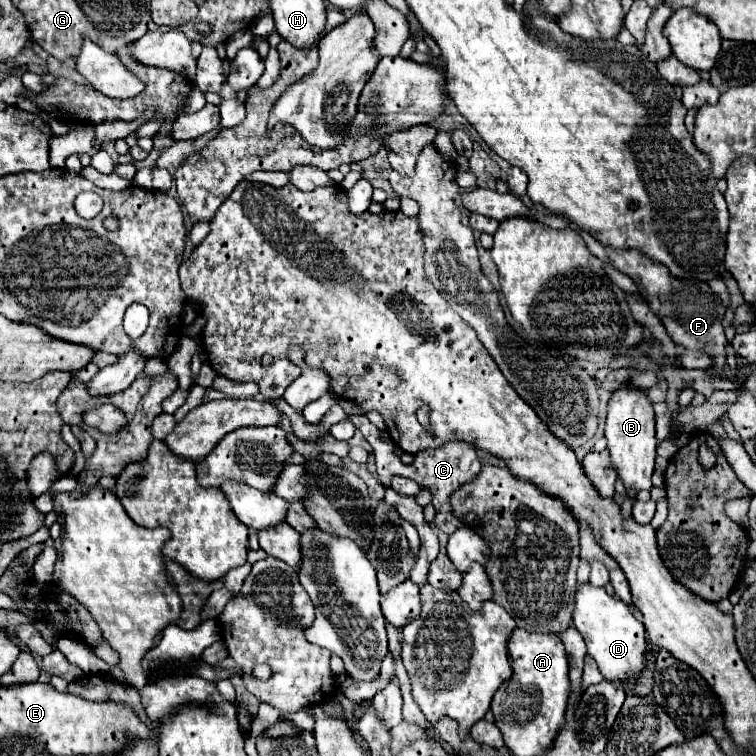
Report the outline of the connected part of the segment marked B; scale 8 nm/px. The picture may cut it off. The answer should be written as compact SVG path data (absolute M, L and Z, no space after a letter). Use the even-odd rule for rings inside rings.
M620 385L608 405L608 417L604 435L608 441L608 451L612 465L616 467L618 479L624 483L626 489L634 489L636 493L652 489L652 473L654 473L654 459L656 459L656 437L654 437L654 411L648 397L630 385Z

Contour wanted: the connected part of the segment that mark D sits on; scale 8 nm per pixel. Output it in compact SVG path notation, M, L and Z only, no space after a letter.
M580 583L576 587L572 623L586 641L588 655L594 657L600 673L604 673L604 679L610 683L624 681L624 677L634 677L634 673L644 669L646 627L632 615L626 603L608 595L604 587L594 587L592 583Z

